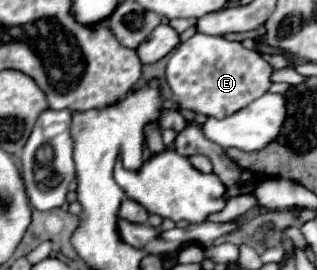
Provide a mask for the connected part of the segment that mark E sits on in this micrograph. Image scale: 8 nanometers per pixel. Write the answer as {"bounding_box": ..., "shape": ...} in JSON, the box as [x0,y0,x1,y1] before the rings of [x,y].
{"bounding_box":[165,34,273,118],"shape":[[[195,34],[171,52],[165,78],[175,100],[183,108],[213,118],[225,118],[263,96],[271,86],[271,72],[273,68],[259,56],[259,52],[251,52],[243,48],[243,44],[219,36]]]}

